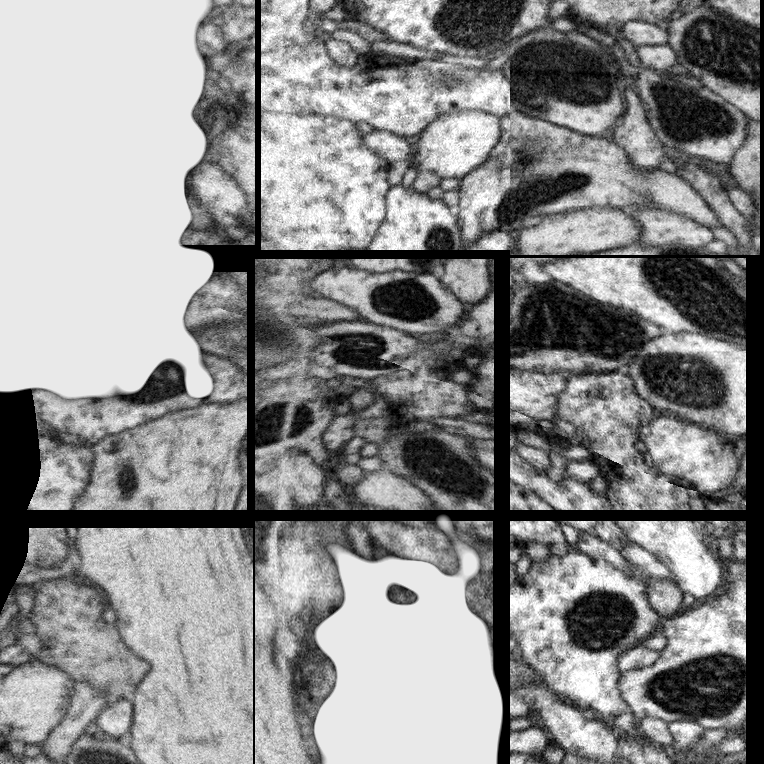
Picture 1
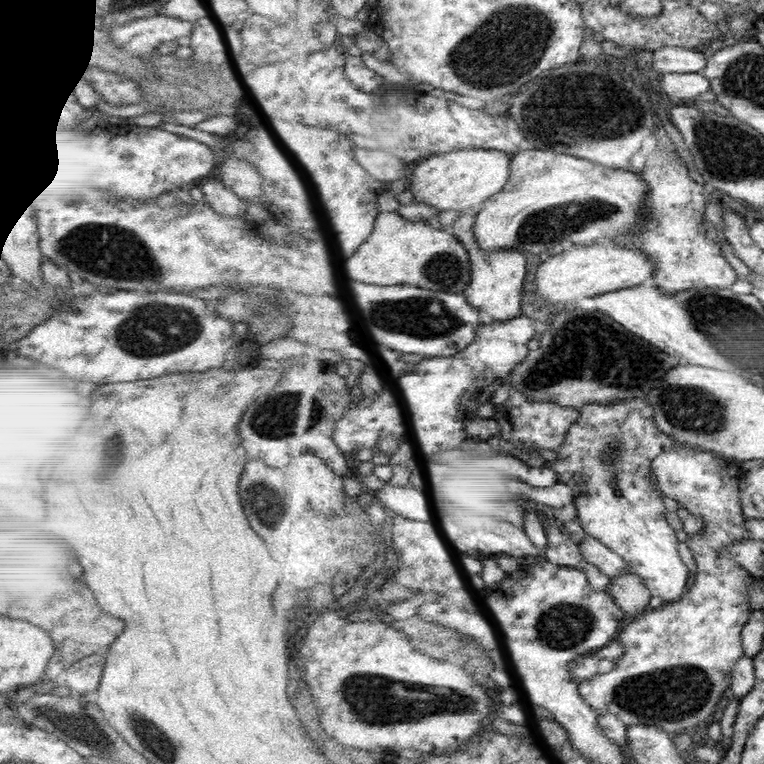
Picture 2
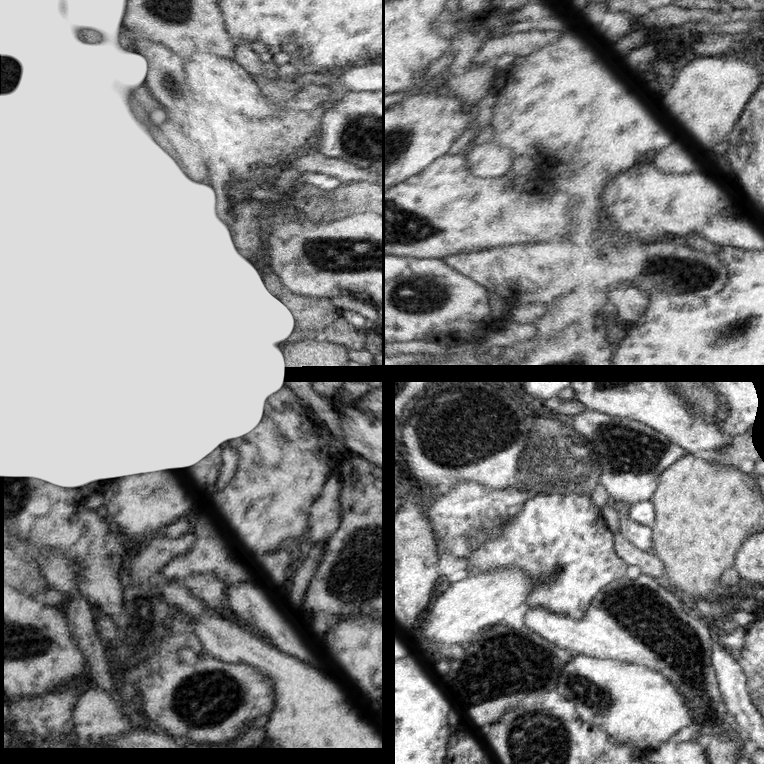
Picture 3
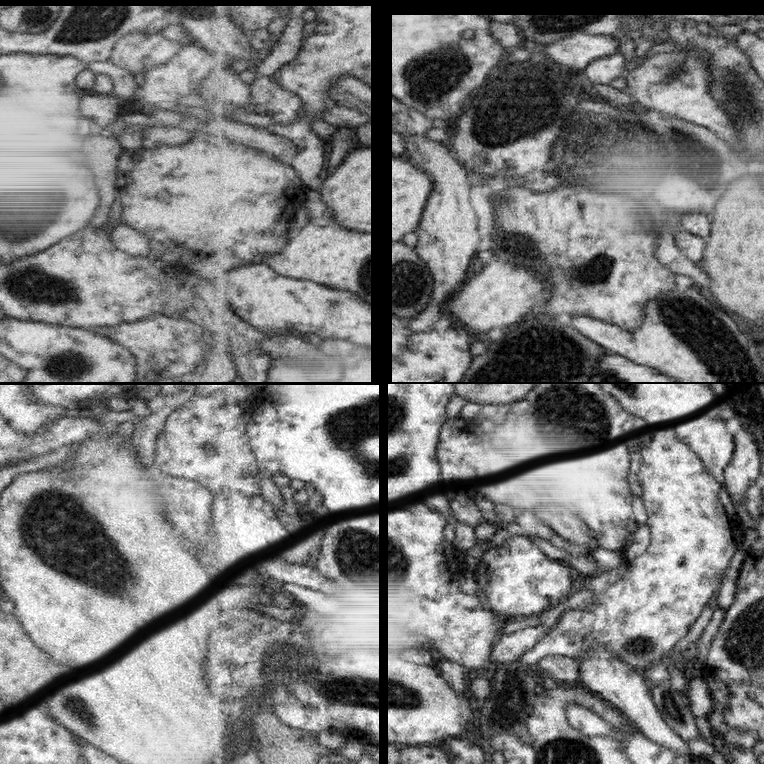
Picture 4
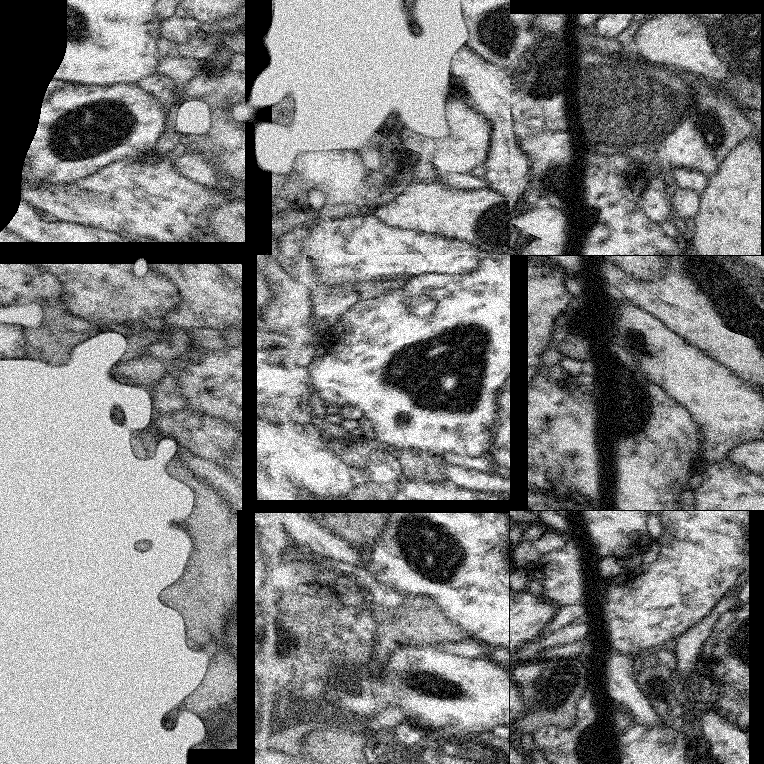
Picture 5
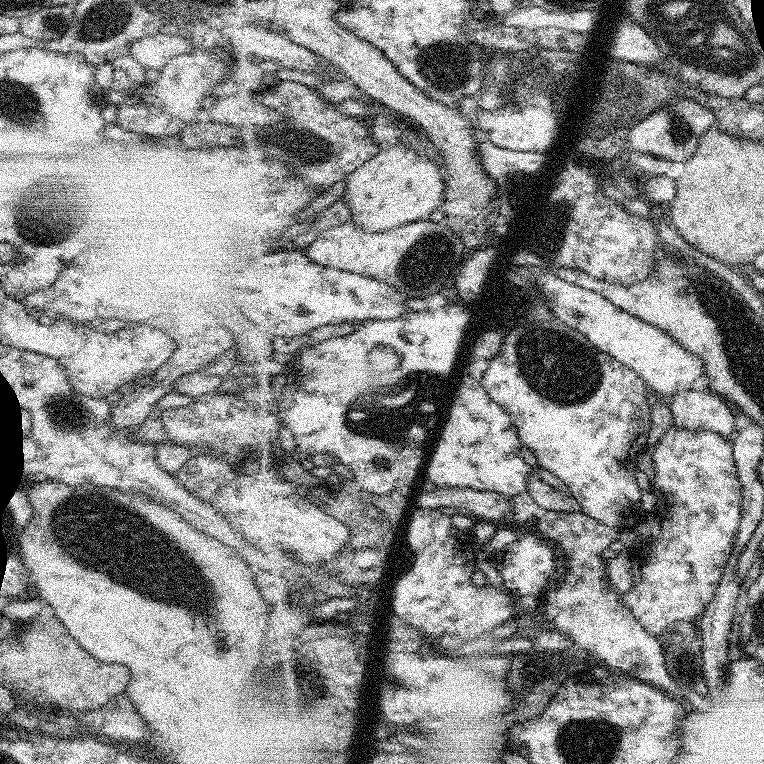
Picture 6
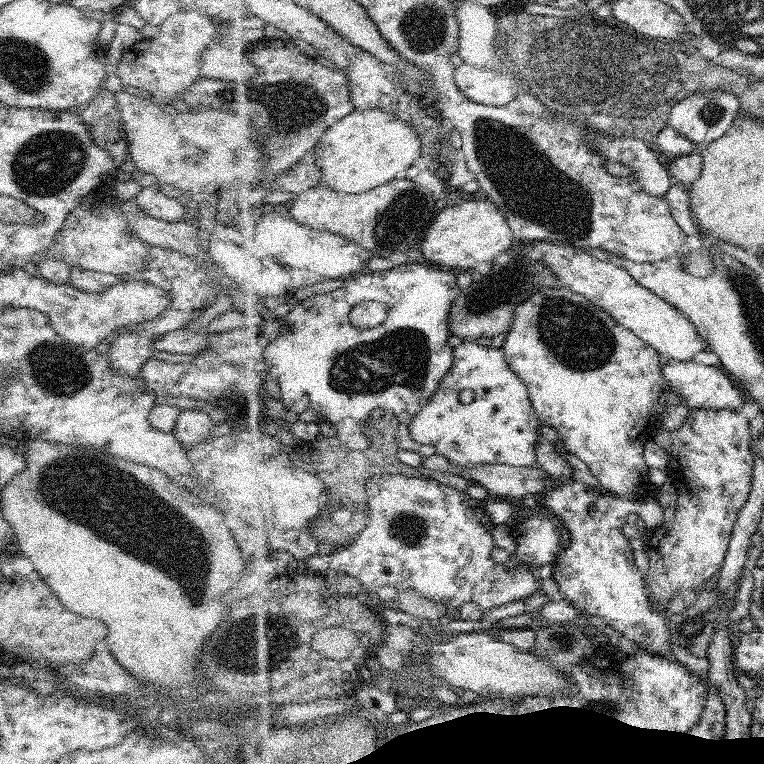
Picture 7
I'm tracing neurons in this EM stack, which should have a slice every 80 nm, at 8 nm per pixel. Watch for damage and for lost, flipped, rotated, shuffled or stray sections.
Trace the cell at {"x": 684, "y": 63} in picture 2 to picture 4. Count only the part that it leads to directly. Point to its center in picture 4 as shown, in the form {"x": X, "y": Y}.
{"x": 581, "y": 49}

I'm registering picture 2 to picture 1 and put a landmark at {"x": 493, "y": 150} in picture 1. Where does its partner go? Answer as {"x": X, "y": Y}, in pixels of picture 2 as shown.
{"x": 505, "y": 184}

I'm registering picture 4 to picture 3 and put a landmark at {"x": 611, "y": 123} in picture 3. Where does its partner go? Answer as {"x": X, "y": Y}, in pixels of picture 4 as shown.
{"x": 232, "y": 226}

